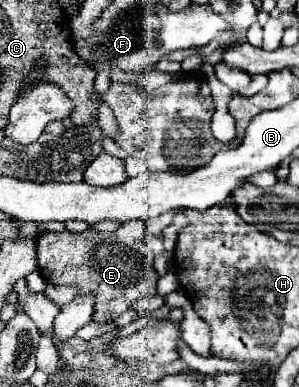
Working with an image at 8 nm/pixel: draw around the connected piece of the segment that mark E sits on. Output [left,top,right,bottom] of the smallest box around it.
[36,220,158,322]

